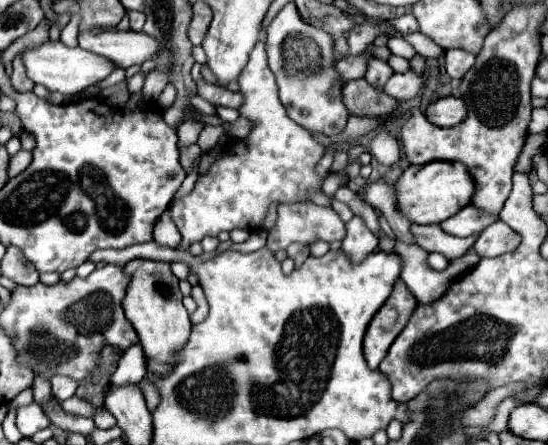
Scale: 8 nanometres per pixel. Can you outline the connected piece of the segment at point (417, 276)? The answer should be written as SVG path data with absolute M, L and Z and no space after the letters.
M395 240L395 250L403 256L403 272L401 280L411 288L419 304L431 304L443 296L443 292L459 278L463 272L471 270L479 256L469 250L459 260L453 260L443 272L437 272L429 268L427 264L427 252L419 248L417 244L405 244Z

